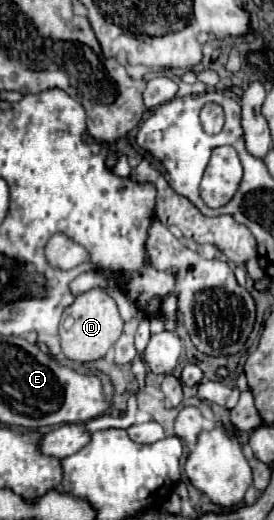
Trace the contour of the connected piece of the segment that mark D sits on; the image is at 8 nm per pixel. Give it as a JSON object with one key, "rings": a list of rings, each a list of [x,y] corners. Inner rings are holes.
{"rings":[[[91,288],[75,296],[73,304],[65,308],[59,324],[63,354],[69,360],[77,360],[77,362],[91,362],[91,360],[103,358],[107,350],[117,342],[121,332],[123,332],[123,320],[119,316],[117,304],[103,288]]]}

